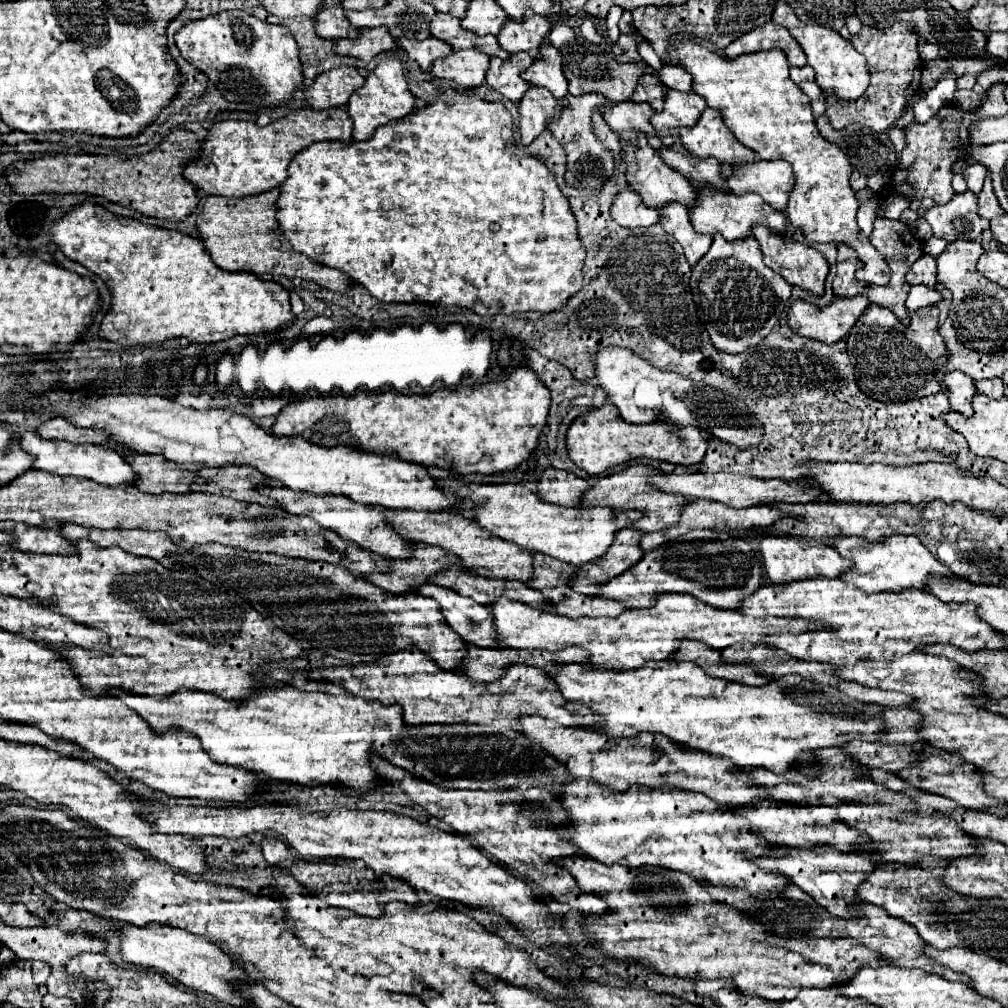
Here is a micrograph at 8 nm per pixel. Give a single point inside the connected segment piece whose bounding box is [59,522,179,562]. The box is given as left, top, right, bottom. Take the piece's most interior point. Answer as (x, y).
(157, 545)

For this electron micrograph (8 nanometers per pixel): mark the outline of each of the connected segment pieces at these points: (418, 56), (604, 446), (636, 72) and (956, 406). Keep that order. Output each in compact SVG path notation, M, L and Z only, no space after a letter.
M401 38L399 40L401 48L409 54L411 60L415 60L423 70L429 70L431 64L437 60L437 58L443 58L447 54L451 54L451 46L443 40L437 40L437 38L427 38L427 40L407 40L407 38Z
M605 404L575 418L567 430L567 452L581 470L589 474L601 474L607 468L619 466L633 458L655 458L685 466L699 464L707 452L707 442L693 426L675 426L667 422L629 424L619 416L619 410L613 404Z
M575 18L575 22L571 26L575 30L575 40L569 42L569 44L563 44L559 48L559 52L563 56L563 74L567 76L567 82L569 82L569 94L581 96L581 94L587 94L587 92L597 92L597 94L603 94L611 102L629 100L633 90L635 90L635 86L637 86L637 80L643 74L653 72L653 70L645 62L637 62L637 64L619 62L613 52L605 50L603 46L587 42L581 36L581 30L579 30L581 22L577 22L577 18Z
M955 370L955 372L947 372L943 376L943 384L945 384L947 394L949 394L951 410L955 410L955 412L959 412L963 416L971 416L973 414L971 398L975 394L973 378L969 378L967 374Z

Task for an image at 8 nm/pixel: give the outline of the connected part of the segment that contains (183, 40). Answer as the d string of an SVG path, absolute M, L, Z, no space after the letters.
M227 10L215 16L207 16L203 20L191 22L183 26L175 34L175 42L187 62L197 66L201 72L209 76L213 84L217 84L217 90L229 100L229 102L249 102L257 108L277 108L289 104L293 94L303 88L303 70L299 60L299 48L295 44L295 38L289 34L285 26L275 26L257 20L255 16L243 12L243 10Z

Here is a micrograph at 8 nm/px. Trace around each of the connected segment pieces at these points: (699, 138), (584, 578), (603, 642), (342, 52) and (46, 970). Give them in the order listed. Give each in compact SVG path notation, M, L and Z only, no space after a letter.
M707 108L695 126L681 128L681 140L685 148L699 158L713 156L719 162L729 164L745 164L757 158L753 150L745 148L735 136L731 136L731 130L723 124L719 110L715 108Z
M625 528L617 532L615 542L603 558L581 566L581 572L573 580L571 588L585 596L599 596L599 584L605 584L607 580L613 580L615 576L623 574L627 568L635 566L645 556L643 548L639 548L641 536L643 534L635 532L635 528Z
M661 594L657 596L657 606L643 610L625 610L615 618L571 620L555 612L545 612L521 602L511 602L507 598L491 606L491 612L495 616L495 630L505 648L539 648L557 652L565 646L579 646L591 655L591 664L605 668L639 668L649 660L667 660L679 650L679 642L683 638L691 638L693 634L695 640L701 640L715 650L723 650L729 646L757 646L765 640L765 636L803 634L825 628L803 618L751 618L739 614L737 610L711 608L709 604L683 594Z
M365 28L355 40L337 40L335 52L339 56L353 56L363 62L373 60L381 52L393 50L397 44L387 32L387 28Z
M39 960L33 962L33 980L37 982L37 986L45 984L49 974L51 974L51 966L47 962L39 962Z

